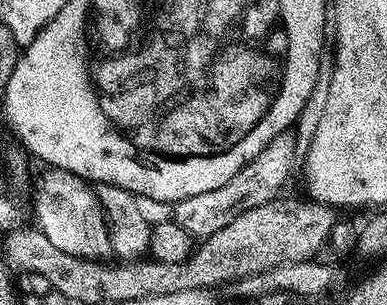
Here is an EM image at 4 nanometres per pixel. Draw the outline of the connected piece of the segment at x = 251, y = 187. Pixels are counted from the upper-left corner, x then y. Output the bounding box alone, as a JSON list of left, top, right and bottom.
[172,131,298,239]

